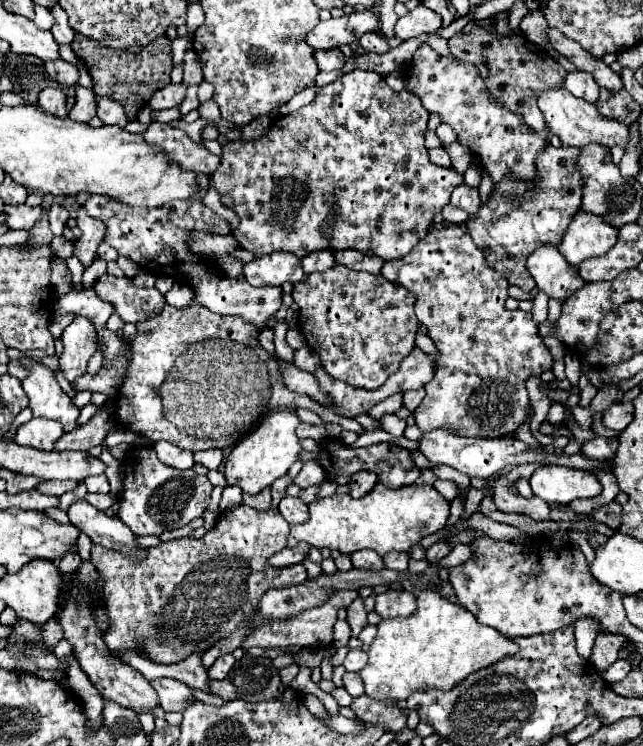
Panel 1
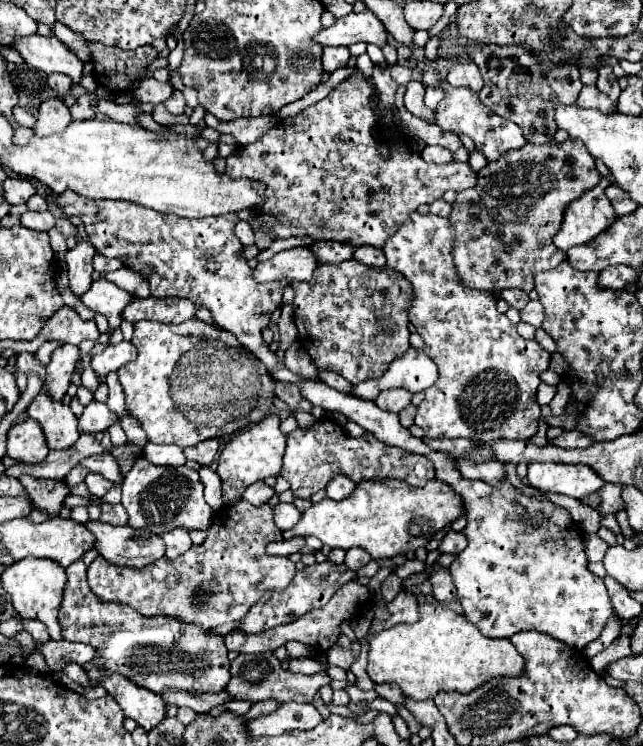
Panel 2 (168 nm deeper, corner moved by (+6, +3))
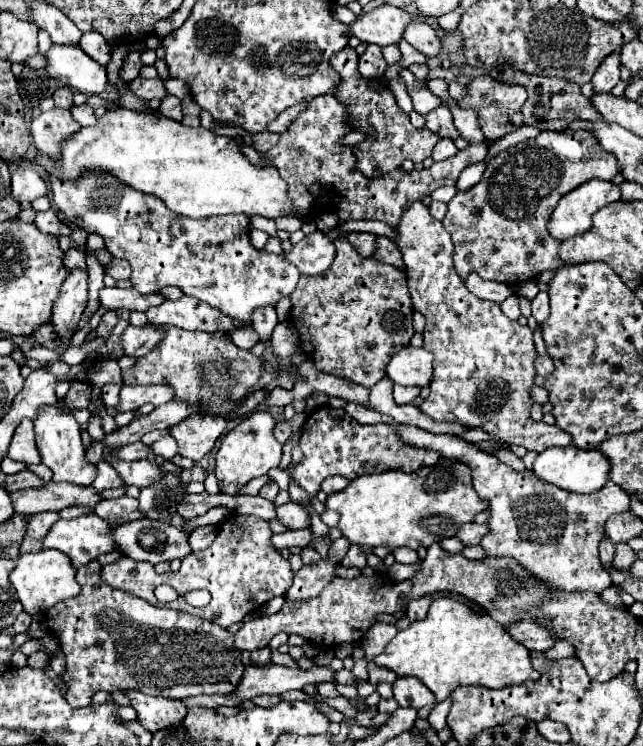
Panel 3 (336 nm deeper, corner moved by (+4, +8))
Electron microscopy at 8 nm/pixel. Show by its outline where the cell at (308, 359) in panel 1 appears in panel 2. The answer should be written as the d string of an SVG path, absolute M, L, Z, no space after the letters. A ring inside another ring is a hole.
M320 372L320 380L324 384L328 384L330 388L334 388L338 392L344 392L344 394L350 394L350 390L352 390L352 384L346 378L342 378L342 376L334 374L334 372Z

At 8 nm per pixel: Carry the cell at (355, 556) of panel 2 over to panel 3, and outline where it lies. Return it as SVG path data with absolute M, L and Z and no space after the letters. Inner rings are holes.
M350 545L350 551L346 553L346 557L340 561L340 565L344 567L366 567L366 553L362 547L358 545Z

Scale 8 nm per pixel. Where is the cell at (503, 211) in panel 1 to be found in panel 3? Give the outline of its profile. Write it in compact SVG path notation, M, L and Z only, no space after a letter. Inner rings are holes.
M542 131L538 137L528 139L520 145L514 145L512 149L506 149L504 153L496 155L478 185L474 185L468 191L458 191L456 197L448 203L448 213L442 219L444 229L452 235L454 241L454 265L456 273L462 281L468 279L468 275L474 271L482 279L500 281L506 285L520 285L536 275L536 279L544 271L554 271L562 265L558 257L560 241L550 237L546 223L550 221L550 215L558 201L576 189L578 185L598 177L598 179L612 179L616 173L620 173L620 165L612 153L604 151L596 137L590 131Z

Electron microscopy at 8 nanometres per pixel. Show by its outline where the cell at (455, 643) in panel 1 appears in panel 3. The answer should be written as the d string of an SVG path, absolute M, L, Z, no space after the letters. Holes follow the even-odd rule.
M450 597L434 599L428 615L398 631L384 651L374 657L374 663L392 669L398 677L420 679L438 701L444 701L460 685L504 689L506 685L536 681L540 677L532 667L530 651L516 643L500 623L490 617L478 617L470 605Z

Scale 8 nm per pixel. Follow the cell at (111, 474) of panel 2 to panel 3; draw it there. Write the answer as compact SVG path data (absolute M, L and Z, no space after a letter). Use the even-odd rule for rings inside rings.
M110 451L108 455L104 455L104 459L120 473L124 485L136 485L136 487L144 487L144 485L152 485L154 481L158 481L164 473L160 467L156 467L154 463L142 459L142 461L120 461L118 457L114 457Z

